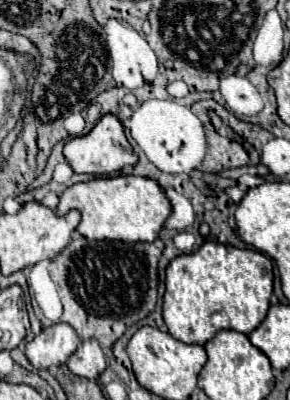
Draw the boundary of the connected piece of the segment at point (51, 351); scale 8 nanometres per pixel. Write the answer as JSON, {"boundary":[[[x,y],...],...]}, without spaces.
{"boundary":[[[58,322],[42,328],[34,340],[26,344],[26,358],[34,368],[52,368],[64,364],[78,346],[78,336],[70,324]]]}

